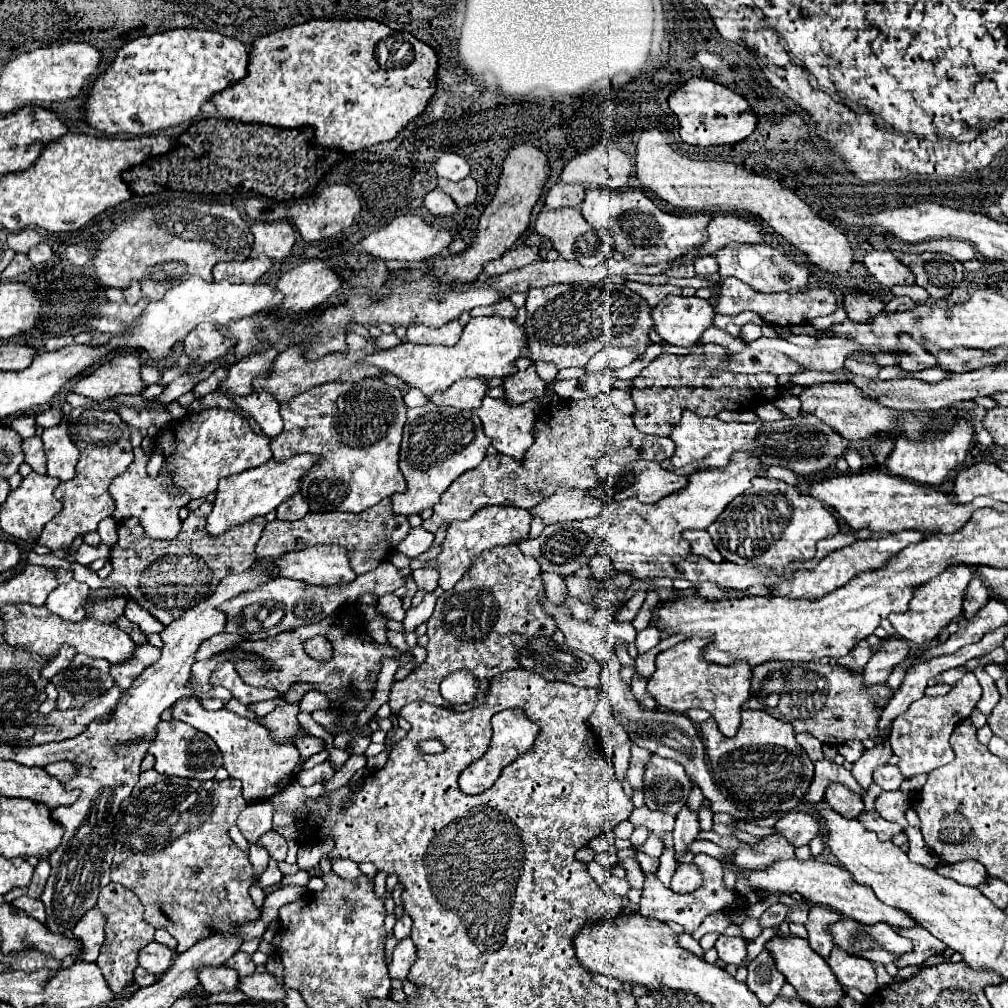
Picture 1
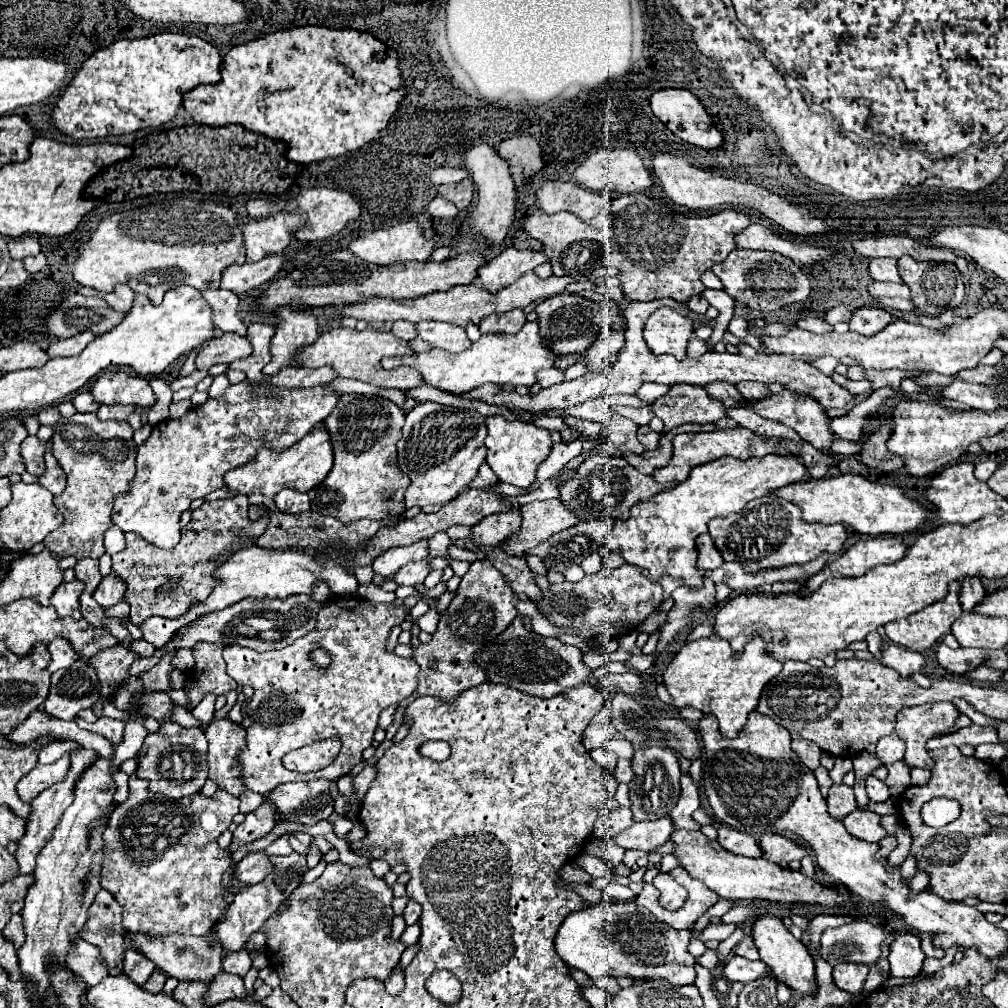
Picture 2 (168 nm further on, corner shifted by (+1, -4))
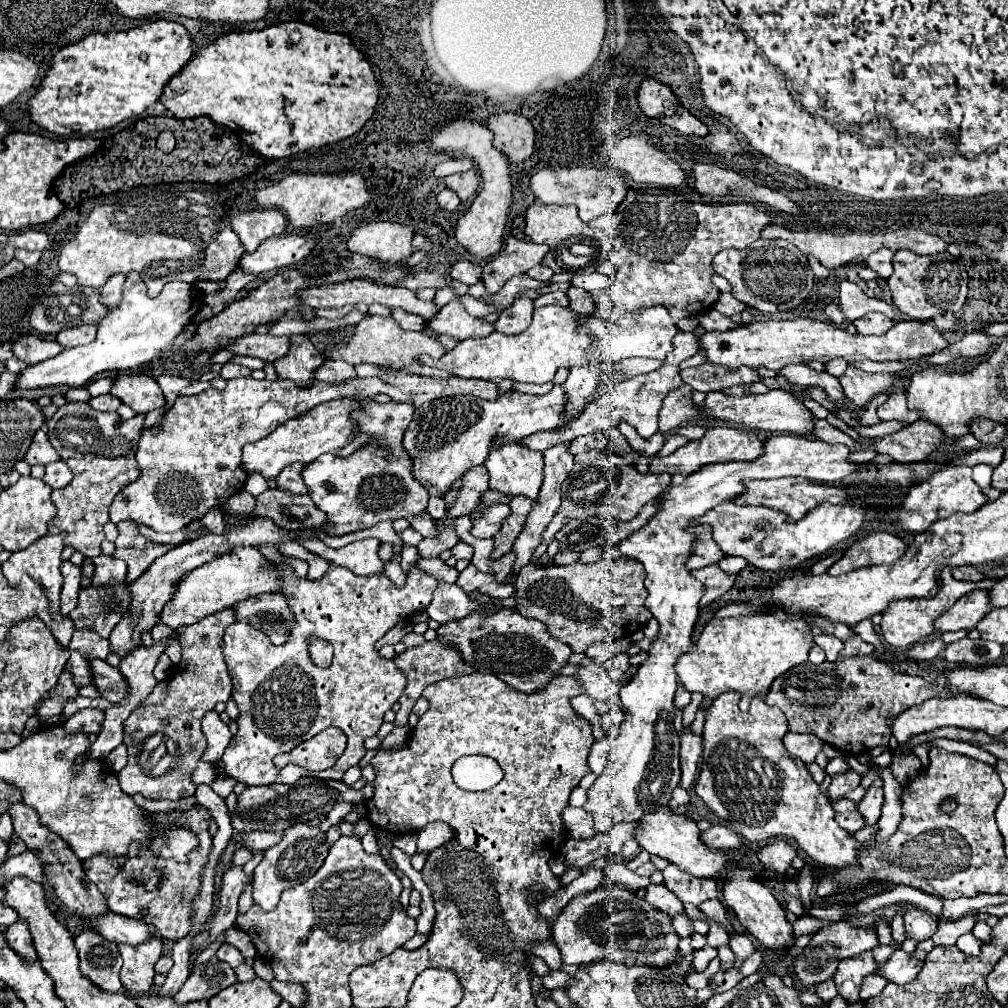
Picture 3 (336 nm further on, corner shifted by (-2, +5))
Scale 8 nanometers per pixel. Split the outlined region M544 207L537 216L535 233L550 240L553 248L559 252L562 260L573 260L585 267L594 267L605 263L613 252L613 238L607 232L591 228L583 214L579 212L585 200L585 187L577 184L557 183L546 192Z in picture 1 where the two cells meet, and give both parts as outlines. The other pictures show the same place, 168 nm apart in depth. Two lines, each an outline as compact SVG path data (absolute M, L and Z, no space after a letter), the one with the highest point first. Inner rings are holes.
M557 183L546 192L544 207L551 210L560 208L577 208L585 200L585 187L577 184Z
M543 207L536 220L534 232L550 240L562 260L573 260L582 266L594 267L605 263L607 258L611 256L611 252L613 252L612 236L607 232L591 228L577 208L551 210Z

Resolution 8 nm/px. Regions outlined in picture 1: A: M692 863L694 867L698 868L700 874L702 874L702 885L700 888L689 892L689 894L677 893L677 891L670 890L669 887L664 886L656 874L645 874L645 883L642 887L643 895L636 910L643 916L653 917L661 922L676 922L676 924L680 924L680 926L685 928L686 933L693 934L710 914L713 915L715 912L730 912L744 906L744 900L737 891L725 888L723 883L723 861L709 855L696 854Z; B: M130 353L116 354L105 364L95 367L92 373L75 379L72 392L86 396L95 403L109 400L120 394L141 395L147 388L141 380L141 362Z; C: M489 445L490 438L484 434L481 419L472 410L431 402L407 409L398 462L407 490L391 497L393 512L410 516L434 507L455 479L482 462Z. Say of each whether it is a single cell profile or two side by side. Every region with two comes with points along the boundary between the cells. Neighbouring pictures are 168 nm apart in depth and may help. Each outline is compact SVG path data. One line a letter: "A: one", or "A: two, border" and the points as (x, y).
A: one
B: one
C: one

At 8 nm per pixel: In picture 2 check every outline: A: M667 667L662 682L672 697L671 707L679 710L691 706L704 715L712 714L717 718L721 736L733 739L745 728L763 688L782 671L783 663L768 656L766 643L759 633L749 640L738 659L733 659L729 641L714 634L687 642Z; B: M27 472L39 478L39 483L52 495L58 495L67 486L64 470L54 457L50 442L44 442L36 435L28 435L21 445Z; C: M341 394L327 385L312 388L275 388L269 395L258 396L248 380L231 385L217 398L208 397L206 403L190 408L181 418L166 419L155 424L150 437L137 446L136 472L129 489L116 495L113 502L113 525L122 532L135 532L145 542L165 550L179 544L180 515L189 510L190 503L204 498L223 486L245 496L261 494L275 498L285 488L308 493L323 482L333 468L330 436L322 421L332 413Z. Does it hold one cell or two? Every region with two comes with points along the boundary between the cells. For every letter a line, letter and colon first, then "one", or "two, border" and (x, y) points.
A: one
B: two, border (47, 443), (44, 447), (45, 472), (40, 478)
C: two, border (320, 423), (281, 451), (261, 448), (253, 459), (230, 469), (223, 476), (224, 485)

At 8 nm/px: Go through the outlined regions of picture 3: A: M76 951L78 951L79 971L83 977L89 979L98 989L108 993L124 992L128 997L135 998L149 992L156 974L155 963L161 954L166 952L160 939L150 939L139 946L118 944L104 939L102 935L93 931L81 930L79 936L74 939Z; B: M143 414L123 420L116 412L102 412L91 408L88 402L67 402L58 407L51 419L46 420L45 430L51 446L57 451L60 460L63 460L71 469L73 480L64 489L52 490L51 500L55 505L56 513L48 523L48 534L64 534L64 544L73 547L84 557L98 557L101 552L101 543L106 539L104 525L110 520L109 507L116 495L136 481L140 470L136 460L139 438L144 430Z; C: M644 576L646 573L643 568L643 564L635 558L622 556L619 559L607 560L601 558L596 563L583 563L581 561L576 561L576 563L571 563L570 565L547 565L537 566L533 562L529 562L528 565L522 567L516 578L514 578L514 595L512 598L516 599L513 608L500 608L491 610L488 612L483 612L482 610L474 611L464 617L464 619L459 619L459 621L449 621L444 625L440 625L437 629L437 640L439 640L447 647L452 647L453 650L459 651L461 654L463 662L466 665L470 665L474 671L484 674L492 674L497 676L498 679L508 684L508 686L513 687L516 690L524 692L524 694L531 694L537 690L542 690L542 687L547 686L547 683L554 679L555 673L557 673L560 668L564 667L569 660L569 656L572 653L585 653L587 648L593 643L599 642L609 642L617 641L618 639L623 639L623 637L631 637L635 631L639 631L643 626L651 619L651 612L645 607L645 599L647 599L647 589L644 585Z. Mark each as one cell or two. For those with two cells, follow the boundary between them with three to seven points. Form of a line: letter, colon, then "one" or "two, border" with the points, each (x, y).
A: two, border (118, 944), (117, 948), (121, 959), (119, 980), (122, 991)
B: one
C: two, border (512, 608), (526, 618), (538, 620), (553, 638), (564, 642), (572, 652)

